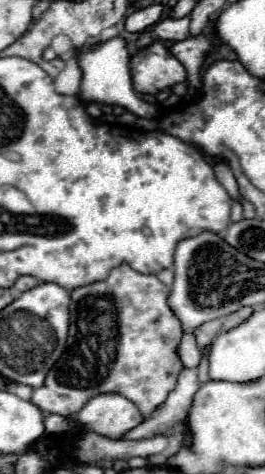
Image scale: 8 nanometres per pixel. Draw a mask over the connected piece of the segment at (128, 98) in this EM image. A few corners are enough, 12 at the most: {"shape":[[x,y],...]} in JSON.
{"shape":[[119,37],[79,53],[83,101],[121,105],[137,117],[159,109],[131,85],[131,53]]}

